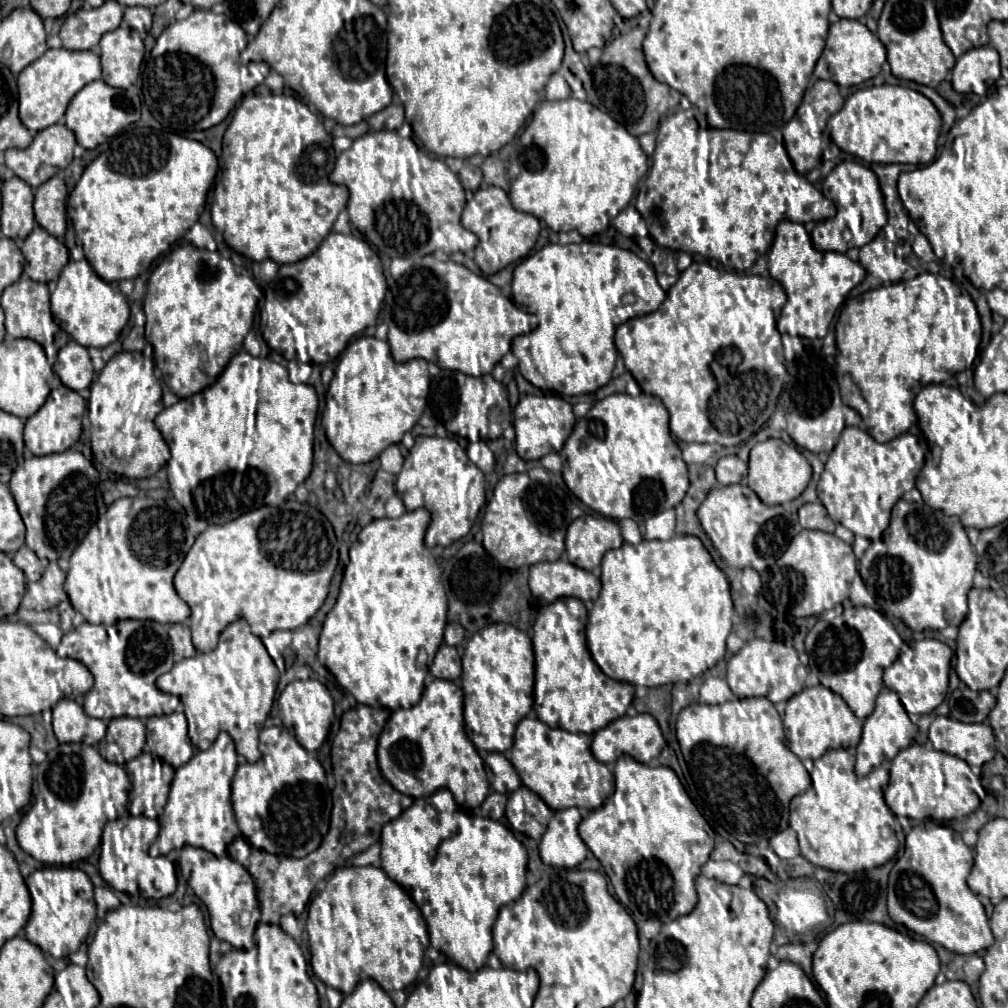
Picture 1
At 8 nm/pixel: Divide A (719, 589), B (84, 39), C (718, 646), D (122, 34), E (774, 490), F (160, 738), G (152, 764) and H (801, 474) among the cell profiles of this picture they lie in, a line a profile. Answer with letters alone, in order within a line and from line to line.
A C
B
D
E H
F
G

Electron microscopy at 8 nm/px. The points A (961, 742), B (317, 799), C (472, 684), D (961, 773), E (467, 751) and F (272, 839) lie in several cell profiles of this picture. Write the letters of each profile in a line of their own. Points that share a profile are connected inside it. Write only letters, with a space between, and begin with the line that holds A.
A
B F
C
D
E

